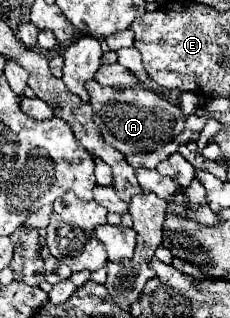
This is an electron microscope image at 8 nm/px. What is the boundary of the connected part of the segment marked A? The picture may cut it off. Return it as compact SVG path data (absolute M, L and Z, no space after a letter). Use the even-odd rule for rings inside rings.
M88 81L88 103L94 109L94 123L100 129L104 143L120 151L122 155L150 153L156 147L164 147L184 129L182 111L178 105L166 101L162 95L136 87L104 87L96 81Z

